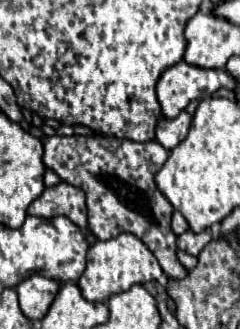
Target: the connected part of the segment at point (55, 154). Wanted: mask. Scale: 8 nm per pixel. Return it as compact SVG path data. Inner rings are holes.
M54 135L44 139L44 165L52 169L60 181L84 191L90 231L100 241L108 241L108 237L116 237L116 233L136 235L154 253L166 277L180 281L188 275L188 269L176 257L176 235L170 227L174 207L154 183L154 175L166 159L168 151L158 141L136 143L104 135Z

